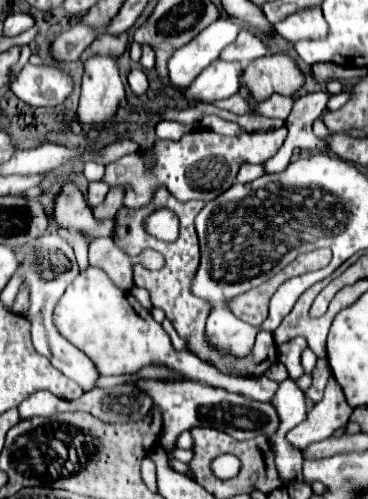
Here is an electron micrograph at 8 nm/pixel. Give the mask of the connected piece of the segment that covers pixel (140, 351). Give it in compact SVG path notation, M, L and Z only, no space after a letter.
M89 266L83 274L79 274L59 298L55 312L53 312L55 328L63 338L75 344L81 352L85 352L97 372L101 376L111 374L135 374L145 366L165 366L179 374L185 380L195 380L213 388L223 388L233 394L247 396L257 402L269 402L277 392L277 382L269 380L267 376L249 376L249 378L233 378L221 374L217 368L201 362L191 352L183 354L171 346L169 334L163 330L159 322L153 320L151 312L145 310L131 292L117 288L105 272L99 268Z

